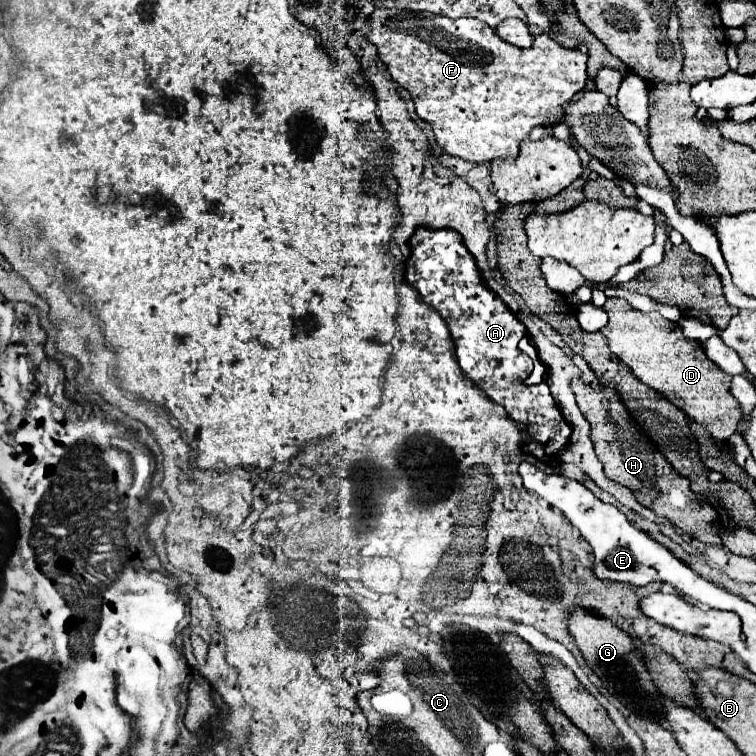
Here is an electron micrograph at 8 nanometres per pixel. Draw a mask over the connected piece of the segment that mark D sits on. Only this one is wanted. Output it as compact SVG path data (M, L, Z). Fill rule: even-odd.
M611 297L603 305L609 323L601 329L607 337L609 349L617 355L645 385L661 393L675 407L679 407L695 423L709 427L713 439L727 441L741 421L741 405L731 395L731 375L723 373L703 351L697 341L685 339L681 327L659 313L641 313L629 307L625 299Z

